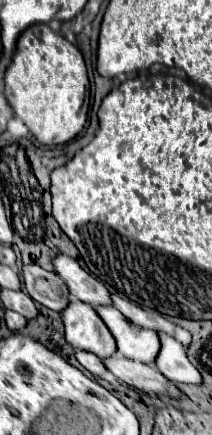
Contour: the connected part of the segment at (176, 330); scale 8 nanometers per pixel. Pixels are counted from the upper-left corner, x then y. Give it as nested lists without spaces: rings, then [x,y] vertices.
[[[112,293],[112,301],[114,301],[114,305],[118,307],[118,311],[124,313],[124,317],[126,317],[128,321],[136,323],[138,327],[142,327],[142,329],[152,329],[152,331],[162,331],[162,333],[174,337],[176,341],[180,341],[186,349],[190,347],[190,341],[192,341],[192,339],[190,339],[190,333],[188,333],[186,329],[174,325],[167,316],[158,313],[158,311],[146,311],[146,309],[138,307],[138,305],[130,303],[128,299],[124,299],[124,297],[120,297],[120,295],[114,295],[114,293]]]

